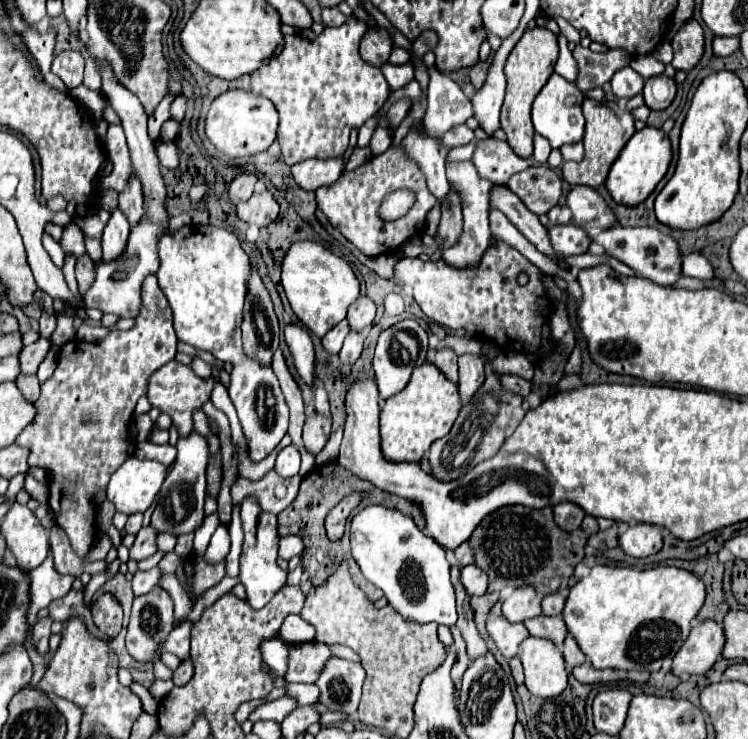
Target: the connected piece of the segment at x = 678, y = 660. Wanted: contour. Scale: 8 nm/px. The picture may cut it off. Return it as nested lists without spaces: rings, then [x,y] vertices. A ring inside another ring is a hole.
[[[708,619],[692,627],[686,643],[674,657],[672,671],[676,675],[704,675],[720,657],[726,635],[722,625]]]

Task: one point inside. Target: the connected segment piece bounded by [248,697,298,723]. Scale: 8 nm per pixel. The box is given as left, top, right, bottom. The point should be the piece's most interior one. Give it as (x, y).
(276, 710)

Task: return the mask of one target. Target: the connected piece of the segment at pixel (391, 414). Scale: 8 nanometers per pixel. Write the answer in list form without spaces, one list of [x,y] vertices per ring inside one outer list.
[[[424,363],[412,371],[408,387],[402,393],[392,395],[386,399],[382,415],[380,415],[380,435],[382,435],[382,453],[388,461],[412,461],[418,463],[426,451],[430,449],[432,441],[450,433],[452,423],[456,421],[460,411],[460,397],[458,387],[448,381],[442,371],[432,365]]]

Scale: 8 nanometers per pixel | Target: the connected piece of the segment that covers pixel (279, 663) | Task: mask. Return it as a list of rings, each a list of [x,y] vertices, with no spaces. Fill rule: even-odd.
[[[266,639],[262,643],[262,657],[274,669],[276,675],[286,675],[288,671],[288,645],[282,639]]]

